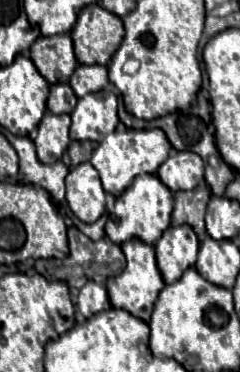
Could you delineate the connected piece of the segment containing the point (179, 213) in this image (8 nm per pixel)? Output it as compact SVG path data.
M207 186L175 192L173 226L189 224L191 228L195 228L197 236L201 236L205 232L205 208L209 198L211 198L211 192Z

